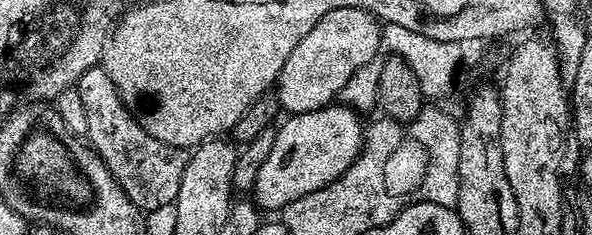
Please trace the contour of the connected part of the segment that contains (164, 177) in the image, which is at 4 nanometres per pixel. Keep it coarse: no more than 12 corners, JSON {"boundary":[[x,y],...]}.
{"boundary":[[103,65],[74,87],[86,135],[142,212],[175,203],[189,151],[146,132]]}

